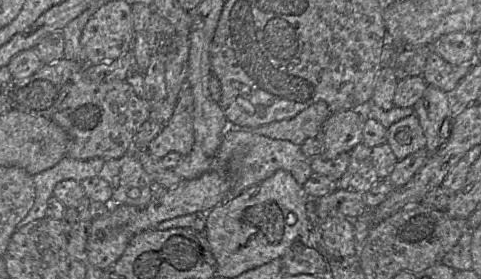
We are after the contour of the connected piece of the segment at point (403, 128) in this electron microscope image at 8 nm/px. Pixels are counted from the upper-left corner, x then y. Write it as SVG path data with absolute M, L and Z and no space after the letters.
M416 114L395 122L388 128L387 143L397 160L426 147L426 137Z

